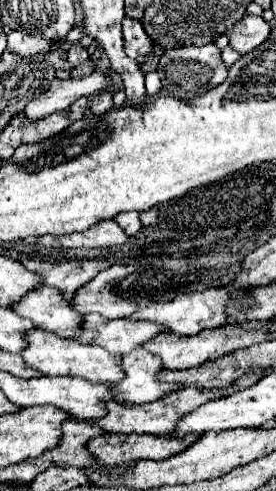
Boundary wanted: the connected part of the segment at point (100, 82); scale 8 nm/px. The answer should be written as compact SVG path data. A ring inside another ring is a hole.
M93 71L91 75L81 79L67 79L67 81L55 79L53 85L39 99L29 101L29 105L23 109L23 115L37 121L55 111L67 109L79 97L91 97L103 89L111 91L113 85L115 81L111 79L111 75L103 71Z

